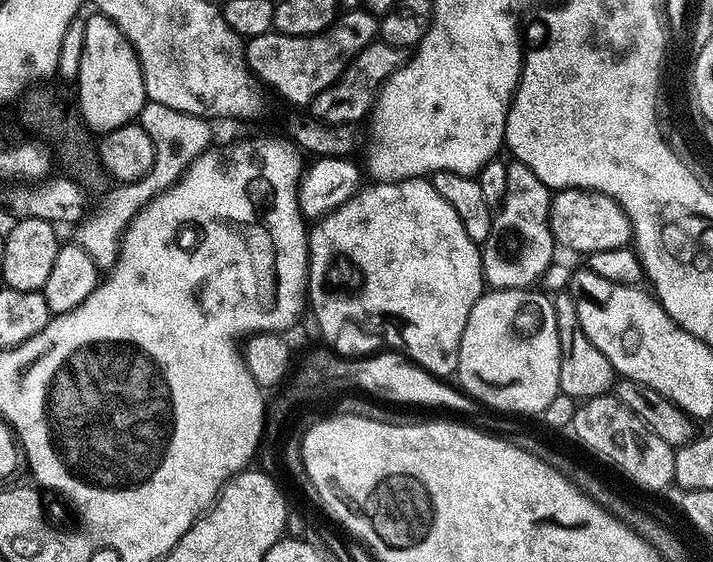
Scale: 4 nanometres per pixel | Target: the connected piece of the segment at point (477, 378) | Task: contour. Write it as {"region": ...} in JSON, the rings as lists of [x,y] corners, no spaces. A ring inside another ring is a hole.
{"region":[[[524,290],[519,293],[520,300],[488,300],[487,295],[478,298],[476,305],[470,310],[470,318],[466,318],[466,330],[462,330],[462,342],[458,350],[458,366],[455,379],[460,379],[459,387],[472,400],[484,403],[488,408],[497,408],[500,412],[521,412],[524,416],[539,417],[554,402],[556,396],[561,395],[560,390],[560,343],[558,342],[558,322],[556,321],[556,306],[551,299],[539,296],[536,290]]]}

